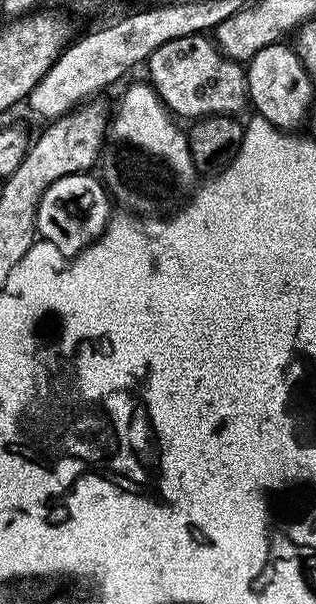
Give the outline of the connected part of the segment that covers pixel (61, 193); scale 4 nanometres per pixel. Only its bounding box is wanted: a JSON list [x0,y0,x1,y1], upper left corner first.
[36,173,112,258]

